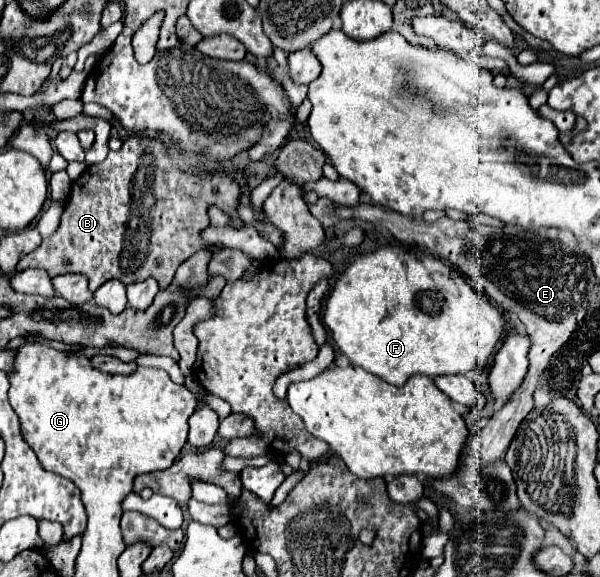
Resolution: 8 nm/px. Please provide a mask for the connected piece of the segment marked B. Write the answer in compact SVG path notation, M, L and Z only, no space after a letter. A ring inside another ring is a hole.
M132 136L124 140L118 152L110 152L104 162L90 166L80 176L80 182L76 178L70 186L58 230L42 240L34 252L26 254L18 262L16 272L42 268L52 278L78 272L88 278L92 292L112 278L126 286L154 278L160 290L166 290L184 260L200 250L212 252L212 244L206 244L200 236L200 232L210 226L208 206L218 206L228 214L232 228L244 226L236 212L242 188L224 168L198 172L196 168L180 166L160 138L150 138L146 172L138 172L142 154L142 138Z

